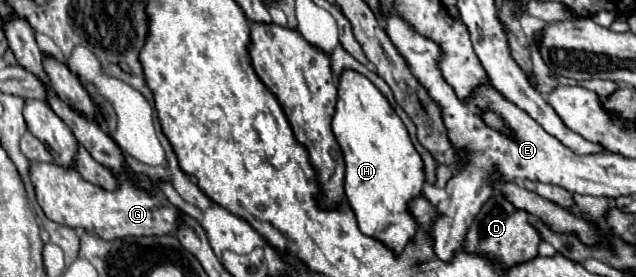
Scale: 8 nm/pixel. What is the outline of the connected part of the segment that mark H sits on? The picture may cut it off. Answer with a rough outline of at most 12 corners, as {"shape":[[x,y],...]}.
{"shape":[[342,70],[332,132],[366,236],[400,252],[424,164],[382,92]]}

